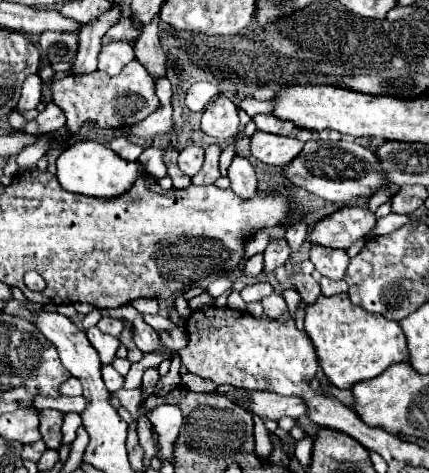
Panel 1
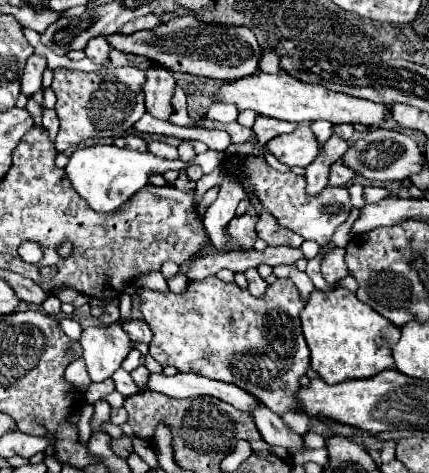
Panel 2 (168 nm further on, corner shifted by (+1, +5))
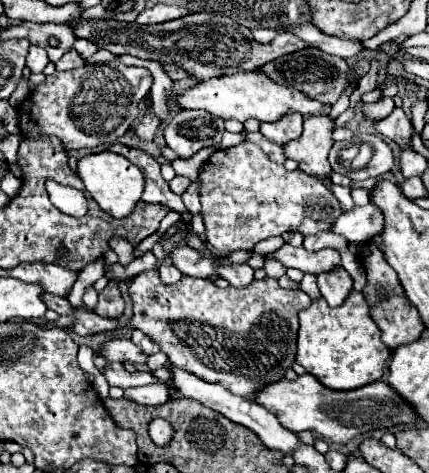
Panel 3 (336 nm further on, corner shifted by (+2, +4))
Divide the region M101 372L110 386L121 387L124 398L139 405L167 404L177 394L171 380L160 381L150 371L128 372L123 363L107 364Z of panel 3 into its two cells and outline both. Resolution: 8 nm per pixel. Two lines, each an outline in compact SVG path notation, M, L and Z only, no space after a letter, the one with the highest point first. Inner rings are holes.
M123 363L107 364L105 369L101 371L104 374L108 384L113 387L121 387L126 390L129 387L142 387L145 385L164 384L167 386L168 394L175 397L176 388L173 388L172 381L160 381L156 379L150 371L133 371L128 372L124 368Z
M164 384L145 385L142 387L129 387L124 390L124 398L132 400L139 405L158 406L167 404L171 400L167 386Z

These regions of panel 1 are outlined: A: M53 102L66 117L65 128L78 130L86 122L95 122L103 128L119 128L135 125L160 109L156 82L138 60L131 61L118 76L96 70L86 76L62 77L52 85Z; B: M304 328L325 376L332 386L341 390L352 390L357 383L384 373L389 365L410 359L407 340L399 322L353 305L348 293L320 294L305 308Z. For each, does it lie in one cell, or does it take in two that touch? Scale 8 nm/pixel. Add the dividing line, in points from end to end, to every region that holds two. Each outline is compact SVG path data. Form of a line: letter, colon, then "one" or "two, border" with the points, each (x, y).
A: one
B: one

